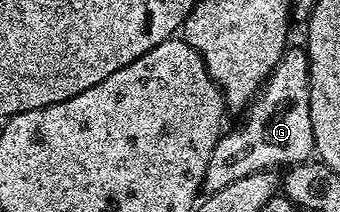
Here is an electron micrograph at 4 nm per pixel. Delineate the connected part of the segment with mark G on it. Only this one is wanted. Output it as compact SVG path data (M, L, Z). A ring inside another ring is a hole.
M303 49L285 50L241 118L244 119L240 126L221 133L214 152L210 152L202 187L205 195L226 188L226 184L234 184L234 180L254 176L254 172L289 168L313 157L316 141L308 115L308 55Z

